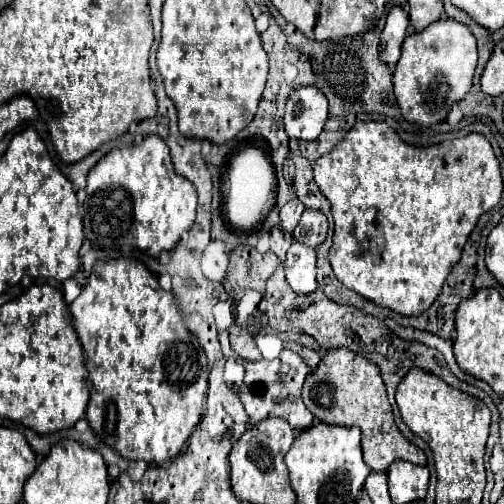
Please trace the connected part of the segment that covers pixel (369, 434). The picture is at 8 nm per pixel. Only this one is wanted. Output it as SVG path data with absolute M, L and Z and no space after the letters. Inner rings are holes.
M348 347L328 349L318 367L306 377L302 387L302 401L308 411L322 423L360 427L364 463L372 471L386 471L388 465L392 465L396 459L426 465L426 455L406 437L402 437L394 423L392 407L386 397L386 387L382 383L380 371L372 361L352 353Z

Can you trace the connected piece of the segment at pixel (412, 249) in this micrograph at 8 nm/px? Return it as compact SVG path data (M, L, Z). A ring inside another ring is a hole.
M376 121L354 123L334 151L314 163L314 181L330 201L336 225L328 255L334 275L368 301L408 317L424 313L434 303L478 217L502 195L500 165L484 135L470 133L440 145L412 147L402 143L392 127Z

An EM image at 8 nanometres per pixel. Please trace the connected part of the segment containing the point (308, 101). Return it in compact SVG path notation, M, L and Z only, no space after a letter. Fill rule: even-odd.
M314 85L294 89L284 107L284 129L292 139L314 141L328 119L328 99Z

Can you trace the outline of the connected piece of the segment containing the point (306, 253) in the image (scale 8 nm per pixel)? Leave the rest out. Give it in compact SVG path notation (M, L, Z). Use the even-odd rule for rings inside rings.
M298 241L288 249L286 261L286 281L296 293L312 293L318 289L316 283L316 251Z

